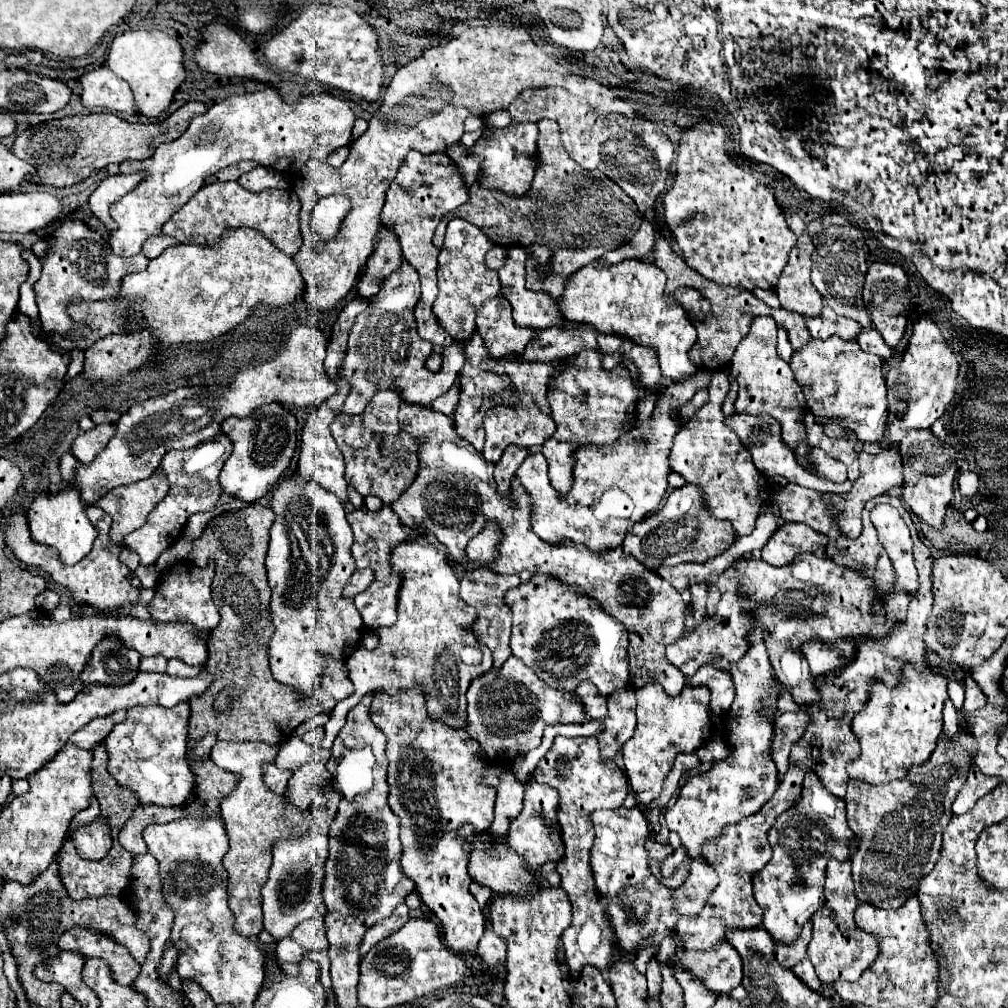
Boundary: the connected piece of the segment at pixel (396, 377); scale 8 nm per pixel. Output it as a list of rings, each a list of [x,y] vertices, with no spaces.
[[[404,261],[396,273],[392,273],[378,295],[372,297],[368,311],[358,315],[348,339],[348,351],[344,359],[344,375],[350,379],[356,393],[348,393],[340,413],[358,415],[368,405],[368,399],[380,391],[380,387],[400,385],[404,389],[404,399],[430,407],[430,403],[440,397],[454,383],[456,375],[436,375],[424,367],[424,361],[432,353],[432,343],[420,339],[416,331],[416,321],[412,309],[420,299],[418,273]]]

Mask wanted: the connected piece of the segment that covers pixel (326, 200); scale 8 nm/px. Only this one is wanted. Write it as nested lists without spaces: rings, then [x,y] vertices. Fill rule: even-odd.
[[[328,195],[317,201],[314,211],[312,211],[312,219],[310,225],[314,227],[314,231],[320,237],[332,237],[338,233],[340,221],[344,219],[346,211],[348,211],[350,203],[346,197],[342,195]]]

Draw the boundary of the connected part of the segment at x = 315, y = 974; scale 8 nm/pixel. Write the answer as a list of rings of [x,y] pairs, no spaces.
[[[302,959],[300,961],[300,977],[306,979],[310,985],[318,983],[320,981],[320,965],[314,963],[314,961],[308,961],[308,959]]]

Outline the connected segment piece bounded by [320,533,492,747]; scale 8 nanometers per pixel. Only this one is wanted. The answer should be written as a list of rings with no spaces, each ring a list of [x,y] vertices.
[[[416,533],[404,543],[398,543],[392,549],[390,569],[400,577],[396,603],[398,619],[392,627],[380,627],[380,631],[376,631],[380,637],[376,649],[358,649],[346,659],[348,677],[356,691],[334,707],[326,723],[326,737],[320,747],[332,747],[332,741],[344,727],[348,711],[364,695],[378,689],[394,695],[400,689],[412,687],[414,683],[418,683],[426,693],[430,717],[444,719],[444,723],[452,727],[466,727],[466,689],[474,677],[486,673],[492,667],[490,651],[484,645],[480,645],[484,655],[478,665],[470,667],[460,659],[460,651],[464,647],[478,645],[472,633],[476,611],[468,611],[468,605],[458,597],[458,575],[454,575],[454,569],[446,557],[446,549],[432,533]]]

